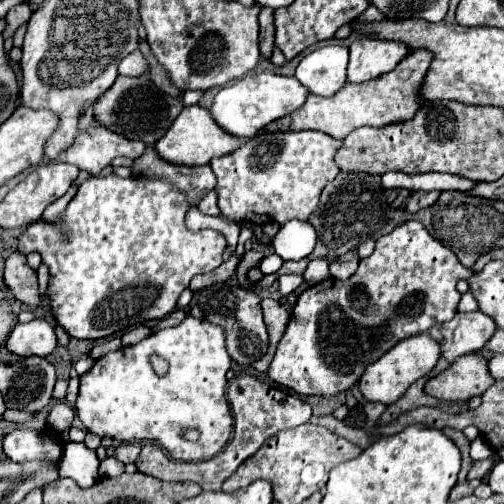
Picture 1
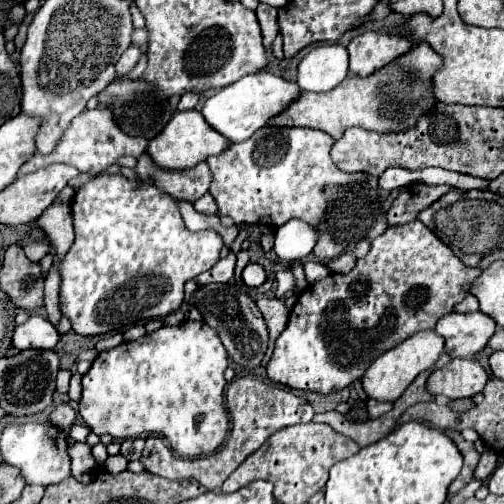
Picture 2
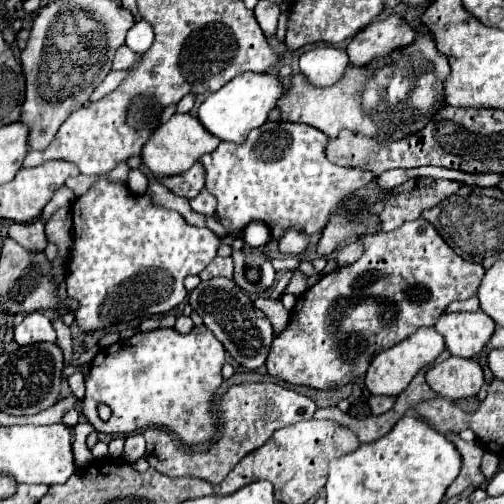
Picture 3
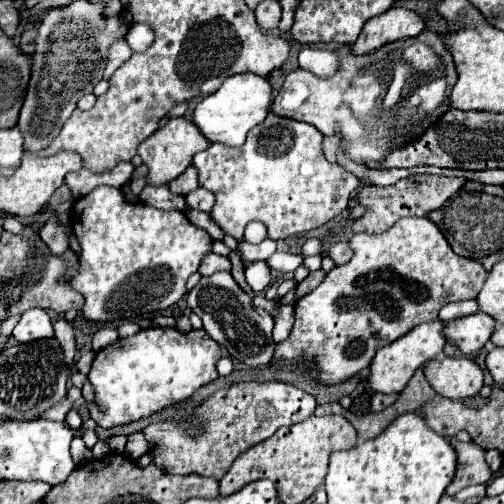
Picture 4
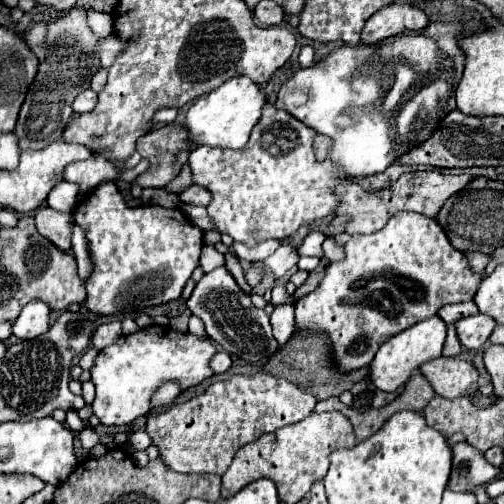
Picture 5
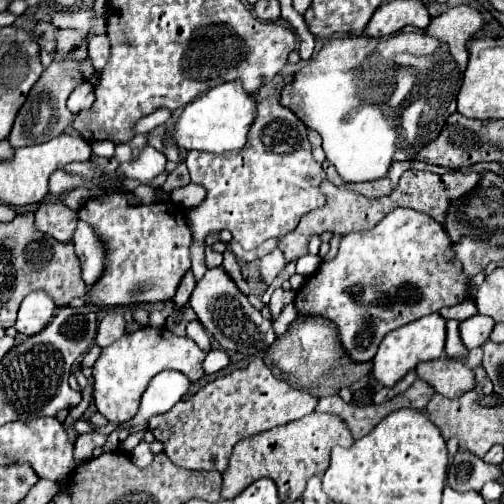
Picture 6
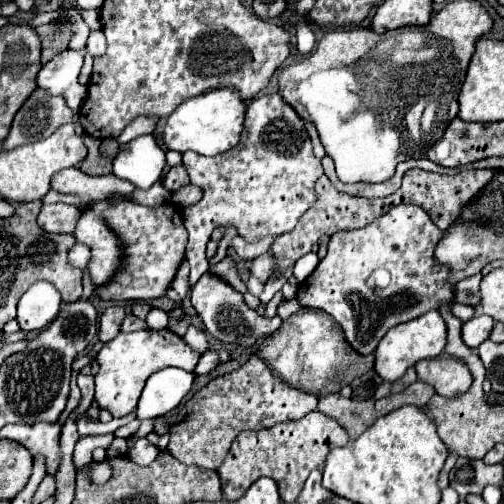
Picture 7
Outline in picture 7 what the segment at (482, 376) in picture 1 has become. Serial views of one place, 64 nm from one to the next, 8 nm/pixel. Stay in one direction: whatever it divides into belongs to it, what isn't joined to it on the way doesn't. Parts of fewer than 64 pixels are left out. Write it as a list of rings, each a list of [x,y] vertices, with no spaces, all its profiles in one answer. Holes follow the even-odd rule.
[[[430,358],[416,362],[418,380],[430,384],[436,394],[454,398],[464,394],[472,384],[472,374],[464,362],[456,358]]]

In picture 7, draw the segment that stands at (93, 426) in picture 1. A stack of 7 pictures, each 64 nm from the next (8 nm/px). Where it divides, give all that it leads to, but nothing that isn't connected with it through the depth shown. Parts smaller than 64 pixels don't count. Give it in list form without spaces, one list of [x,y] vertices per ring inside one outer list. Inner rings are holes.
[[[138,330],[138,332],[120,332],[114,340],[106,342],[98,352],[96,360],[100,364],[96,378],[96,402],[100,408],[108,410],[112,416],[126,416],[130,414],[140,398],[140,392],[150,374],[176,366],[188,372],[194,372],[200,354],[190,350],[188,344],[170,330]]]

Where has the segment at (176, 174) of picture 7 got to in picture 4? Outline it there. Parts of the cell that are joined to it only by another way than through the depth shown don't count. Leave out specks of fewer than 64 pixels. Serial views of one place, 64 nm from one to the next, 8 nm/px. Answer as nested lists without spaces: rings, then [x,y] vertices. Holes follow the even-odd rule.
[[[188,166],[184,174],[180,174],[176,180],[172,180],[168,184],[168,188],[174,194],[182,194],[182,196],[186,196],[188,192],[192,192],[196,186],[198,186],[198,176],[196,176],[196,168],[194,166]]]

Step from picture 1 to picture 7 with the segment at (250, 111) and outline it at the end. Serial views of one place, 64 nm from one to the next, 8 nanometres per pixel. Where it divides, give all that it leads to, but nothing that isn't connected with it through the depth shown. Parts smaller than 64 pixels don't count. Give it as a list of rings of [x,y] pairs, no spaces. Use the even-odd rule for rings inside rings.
[[[230,88],[210,90],[200,96],[186,98],[184,104],[178,104],[174,112],[168,116],[164,132],[162,132],[162,140],[166,142],[168,150],[176,150],[180,154],[184,154],[186,150],[192,150],[204,156],[218,156],[240,142],[244,108],[246,104]]]

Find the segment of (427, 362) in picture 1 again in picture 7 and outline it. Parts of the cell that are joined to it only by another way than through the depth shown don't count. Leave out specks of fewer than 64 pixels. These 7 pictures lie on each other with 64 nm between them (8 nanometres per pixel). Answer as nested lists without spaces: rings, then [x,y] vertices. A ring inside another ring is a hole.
[[[430,310],[426,314],[422,314],[420,318],[414,318],[410,322],[404,322],[400,326],[394,326],[392,330],[388,330],[388,334],[380,340],[378,348],[376,348],[376,372],[388,380],[394,382],[398,378],[404,376],[404,372],[414,366],[418,360],[424,358],[436,358],[446,346],[446,322],[442,320],[438,310]]]

